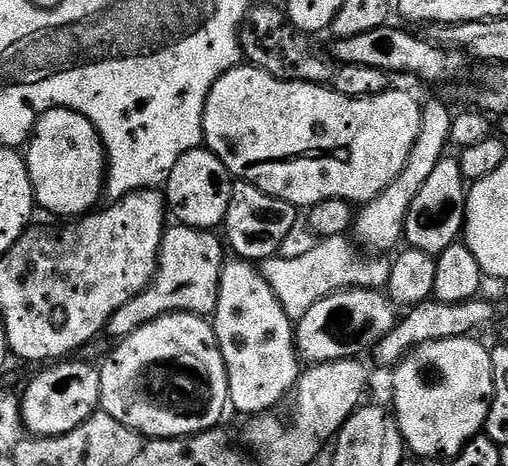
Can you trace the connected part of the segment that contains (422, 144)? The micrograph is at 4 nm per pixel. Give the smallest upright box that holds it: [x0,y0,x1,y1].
[352,102,453,252]

